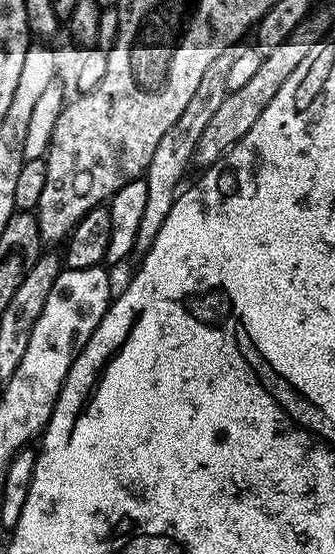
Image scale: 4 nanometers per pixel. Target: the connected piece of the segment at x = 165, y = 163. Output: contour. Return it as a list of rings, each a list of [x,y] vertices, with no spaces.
[[[230,49],[217,55],[213,59],[212,65],[204,72],[200,84],[196,88],[196,93],[189,99],[188,106],[181,111],[181,116],[173,123],[169,130],[165,131],[163,138],[157,143],[157,148],[153,151],[147,172],[143,178],[147,183],[147,195],[145,195],[145,211],[141,218],[141,227],[137,231],[137,243],[135,244],[135,253],[142,255],[153,247],[153,239],[157,239],[157,231],[161,231],[161,223],[165,223],[165,215],[173,207],[176,197],[178,196],[185,173],[192,168],[197,142],[201,139],[201,134],[205,131],[206,124],[209,123],[210,117],[221,107],[221,102],[225,95],[229,93],[227,89],[227,80],[229,70],[238,52]]]

